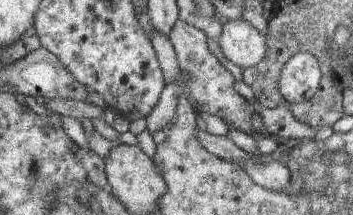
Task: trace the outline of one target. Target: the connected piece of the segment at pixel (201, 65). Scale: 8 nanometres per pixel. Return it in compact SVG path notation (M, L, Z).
M180 18L169 35L178 54L179 69L190 74L189 92L201 106L199 110L221 118L229 129L241 130L254 138L268 135L262 116L250 111L247 98L236 89L237 81L233 74L225 70L217 56L209 50L208 34Z

